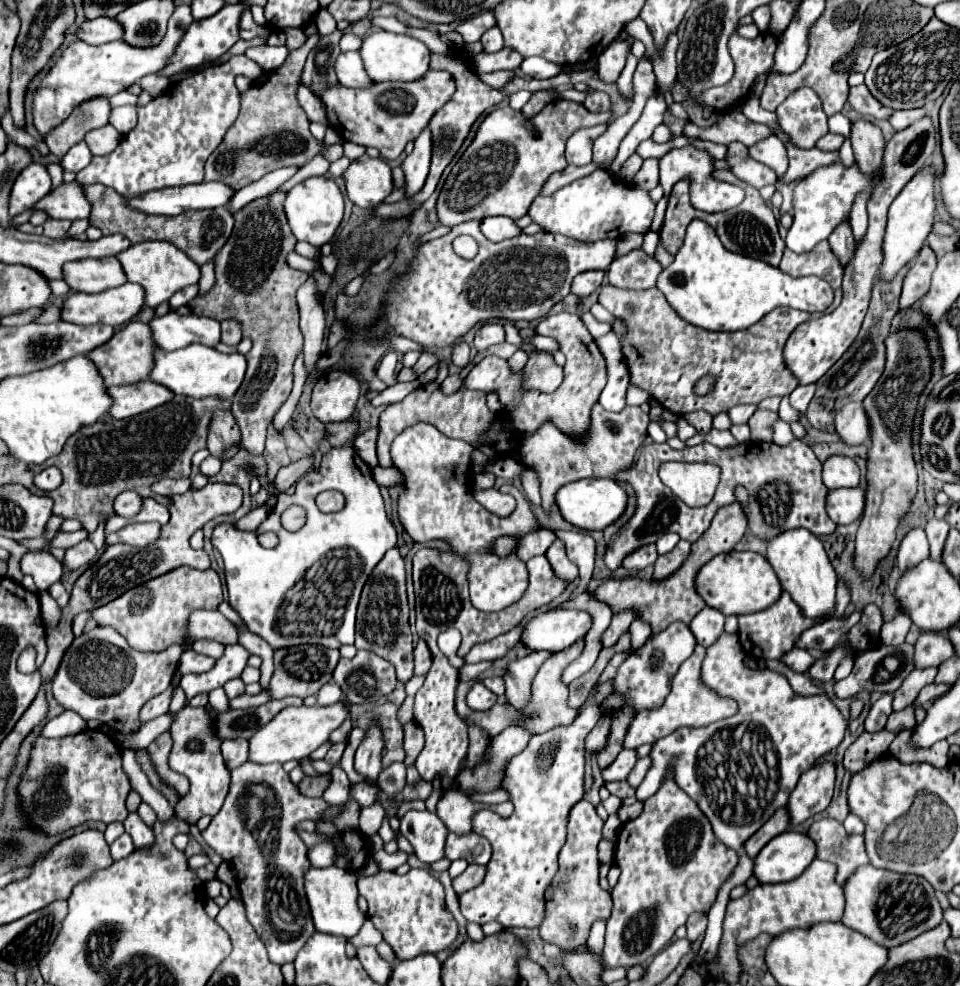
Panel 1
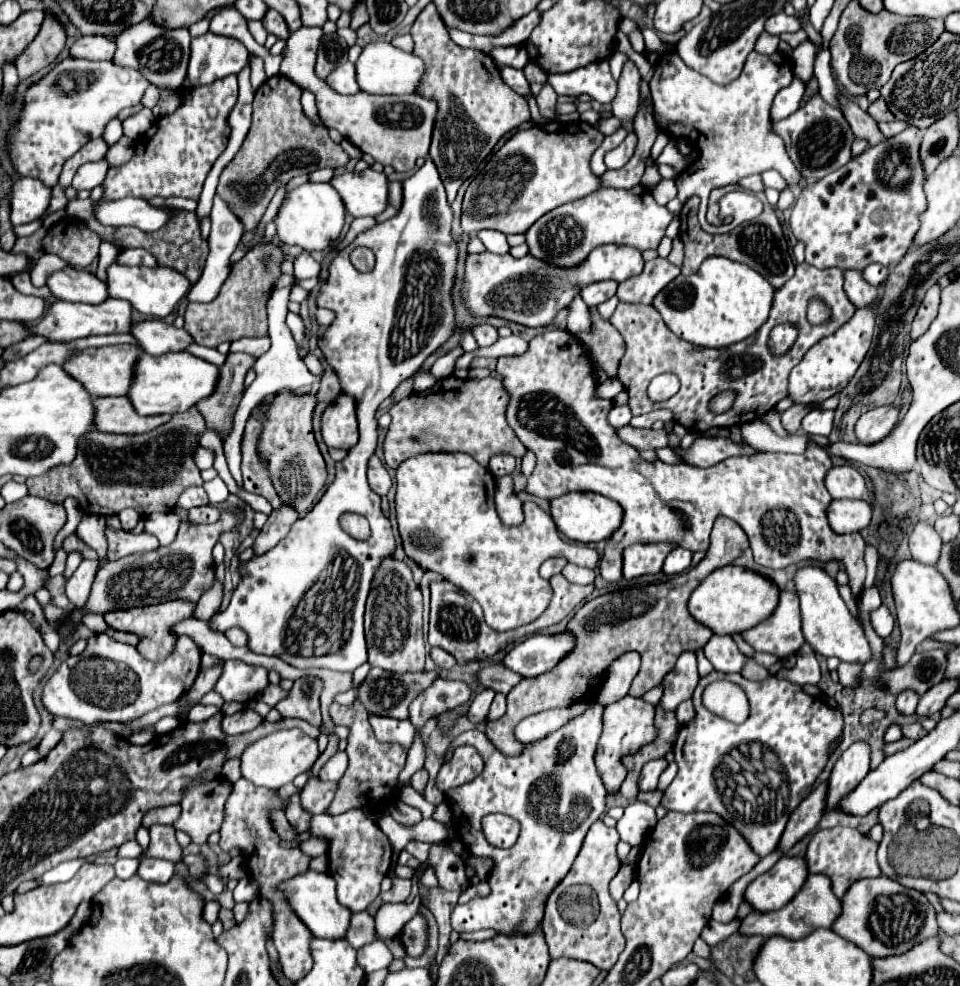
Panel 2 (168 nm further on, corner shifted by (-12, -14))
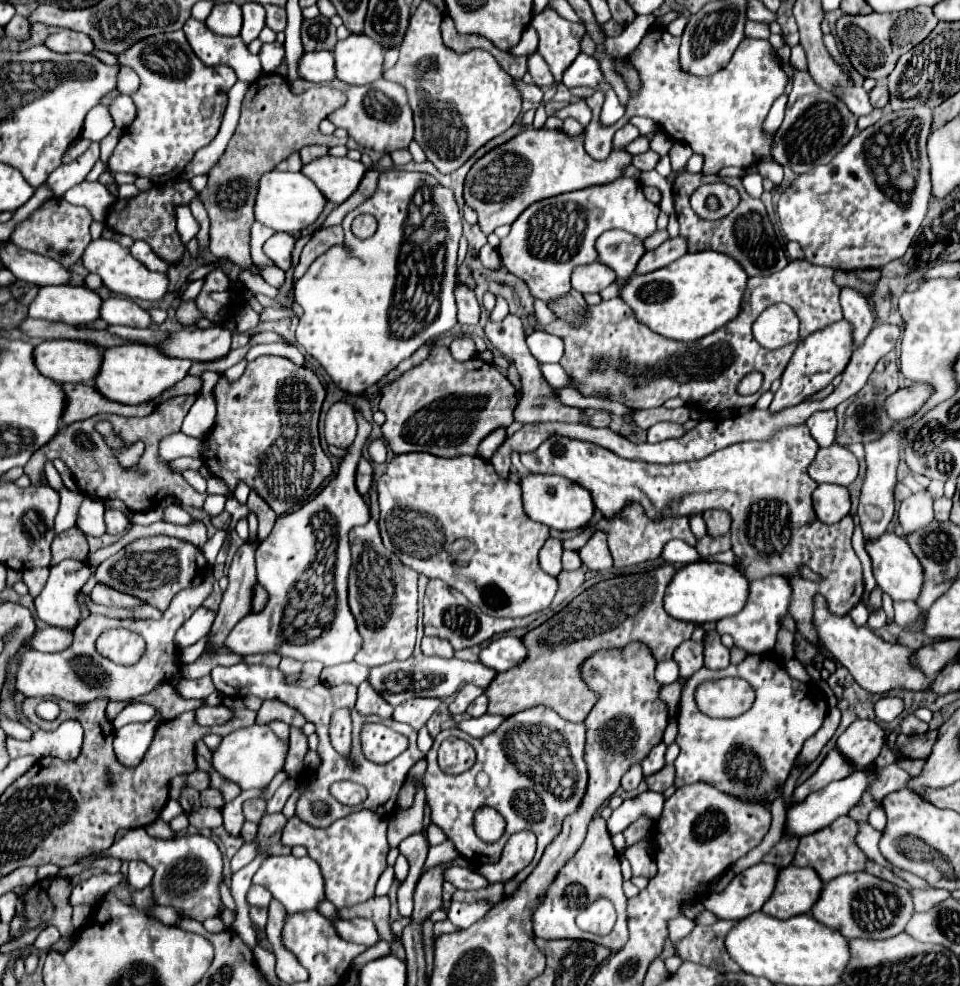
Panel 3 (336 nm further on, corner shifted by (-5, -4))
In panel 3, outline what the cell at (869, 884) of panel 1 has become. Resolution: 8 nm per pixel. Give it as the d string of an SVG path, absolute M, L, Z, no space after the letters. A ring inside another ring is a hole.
M854 872L826 882L822 886L820 898L816 900L810 912L820 924L840 932L846 940L852 938L882 940L902 932L906 920L910 920L910 916L914 914L914 906L910 894L904 888L892 886L890 882L866 872Z

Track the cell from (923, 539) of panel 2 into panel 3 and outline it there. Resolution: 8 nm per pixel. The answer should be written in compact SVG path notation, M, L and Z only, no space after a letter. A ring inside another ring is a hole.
M928 490L914 492L910 498L906 498L902 502L902 506L898 510L898 518L900 518L900 524L906 534L930 524L930 520L934 520L932 494Z

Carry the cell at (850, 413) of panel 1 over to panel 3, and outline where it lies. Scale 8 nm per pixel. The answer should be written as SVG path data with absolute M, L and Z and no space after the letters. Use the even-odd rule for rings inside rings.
M912 384L908 388L900 388L890 398L886 398L884 408L892 420L902 420L914 416L932 394L934 388L930 384Z

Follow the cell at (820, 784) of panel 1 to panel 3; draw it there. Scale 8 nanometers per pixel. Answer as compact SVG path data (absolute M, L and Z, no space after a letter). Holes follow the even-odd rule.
M856 720L840 734L836 746L846 754L846 758L850 758L852 764L866 766L878 758L884 744L886 732L878 722Z

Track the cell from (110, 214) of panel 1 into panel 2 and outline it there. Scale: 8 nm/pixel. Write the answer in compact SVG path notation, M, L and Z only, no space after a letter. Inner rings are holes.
M71 200L67 206L67 214L71 218L83 220L93 232L99 234L101 240L111 242L113 246L117 246L119 250L127 250L127 248L143 248L147 252L151 252L157 262L161 266L169 266L179 270L181 274L185 274L193 284L201 278L203 268L205 268L205 260L209 254L209 244L207 240L201 238L201 228L199 228L199 220L195 212L187 212L187 210L177 210L177 214L173 214L173 222L169 222L169 226L165 226L165 230L157 230L157 234L145 234L137 228L129 228L129 226L121 226L121 228L113 228L113 226L103 226L97 218L95 218L95 202L93 200Z

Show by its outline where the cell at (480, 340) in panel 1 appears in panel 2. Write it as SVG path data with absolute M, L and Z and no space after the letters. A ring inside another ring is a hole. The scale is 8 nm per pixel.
M489 324L475 326L475 328L473 328L473 336L475 336L477 344L483 346L483 348L489 348L489 346L493 346L493 344L499 340L497 328L493 328L493 326L489 326Z

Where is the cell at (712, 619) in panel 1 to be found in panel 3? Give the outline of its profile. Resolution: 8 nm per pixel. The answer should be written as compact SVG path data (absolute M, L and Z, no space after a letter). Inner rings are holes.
M716 632L706 634L706 648L704 648L704 666L710 670L726 668L730 664L730 650L720 642Z

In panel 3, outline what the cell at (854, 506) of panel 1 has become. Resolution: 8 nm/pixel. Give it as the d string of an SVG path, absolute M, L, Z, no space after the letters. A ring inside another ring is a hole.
M820 484L814 494L814 512L826 524L836 524L850 514L850 494L844 486Z

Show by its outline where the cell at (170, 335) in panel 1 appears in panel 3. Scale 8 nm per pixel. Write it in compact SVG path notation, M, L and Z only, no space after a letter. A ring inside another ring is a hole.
M106 298L100 306L100 318L106 324L126 324L126 326L138 326L148 328L152 324L146 310L142 310L138 304L126 298Z

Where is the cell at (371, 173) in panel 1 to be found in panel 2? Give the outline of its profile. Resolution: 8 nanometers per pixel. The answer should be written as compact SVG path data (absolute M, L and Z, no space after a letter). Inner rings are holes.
M367 168L357 174L341 174L333 178L329 184L341 194L345 208L355 218L359 216L379 216L389 204L389 180L383 172L375 172Z

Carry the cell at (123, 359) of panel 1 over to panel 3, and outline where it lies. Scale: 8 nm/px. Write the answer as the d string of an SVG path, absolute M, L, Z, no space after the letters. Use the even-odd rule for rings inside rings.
M76 340L40 342L34 346L34 364L38 372L58 384L90 382L102 360L102 348L78 344Z

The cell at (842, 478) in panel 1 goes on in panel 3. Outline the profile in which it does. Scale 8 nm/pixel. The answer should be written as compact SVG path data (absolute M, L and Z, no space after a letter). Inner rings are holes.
M834 442L832 446L818 450L808 474L818 484L850 486L858 476L858 460L848 448Z

